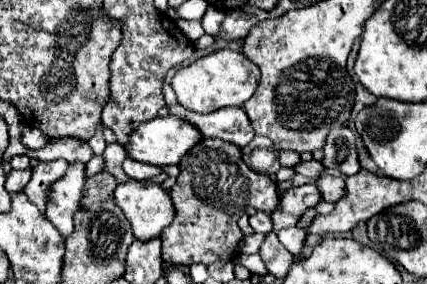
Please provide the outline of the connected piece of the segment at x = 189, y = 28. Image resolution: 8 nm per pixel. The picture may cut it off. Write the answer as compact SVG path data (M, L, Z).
M181 19L181 21L177 21L177 27L183 29L185 37L189 37L193 43L205 33L203 27L201 27L201 21L185 21L185 19Z

